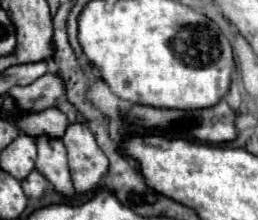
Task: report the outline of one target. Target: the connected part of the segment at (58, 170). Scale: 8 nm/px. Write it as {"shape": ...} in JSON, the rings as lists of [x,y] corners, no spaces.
{"shape":[[[40,137],[36,141],[38,145],[38,159],[36,159],[36,169],[54,185],[54,189],[64,195],[68,201],[74,199],[76,191],[72,187],[70,179],[70,167],[68,167],[68,157],[66,157],[66,147],[62,139],[46,139]]]}

